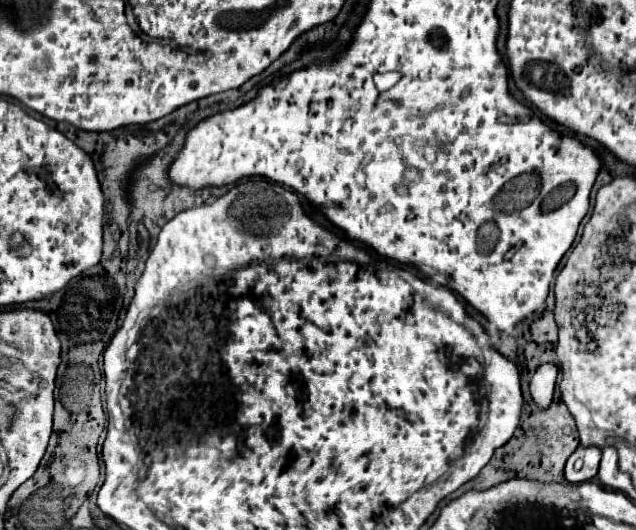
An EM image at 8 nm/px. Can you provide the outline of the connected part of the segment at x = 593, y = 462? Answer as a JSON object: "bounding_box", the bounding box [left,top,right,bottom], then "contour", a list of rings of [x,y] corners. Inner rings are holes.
{"bounding_box":[565,448,601,484],"contour":[[[577,448],[565,464],[565,480],[579,484],[591,480],[599,470],[601,450],[599,448]]]}

